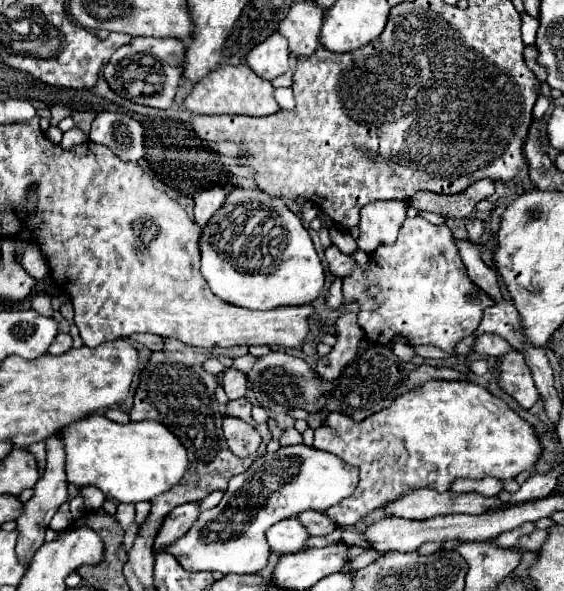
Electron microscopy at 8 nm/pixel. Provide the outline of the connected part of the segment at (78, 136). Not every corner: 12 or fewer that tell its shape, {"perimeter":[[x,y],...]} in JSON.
{"perimeter":[[79,128],[63,134],[61,148],[73,148],[87,142],[87,136]]}

